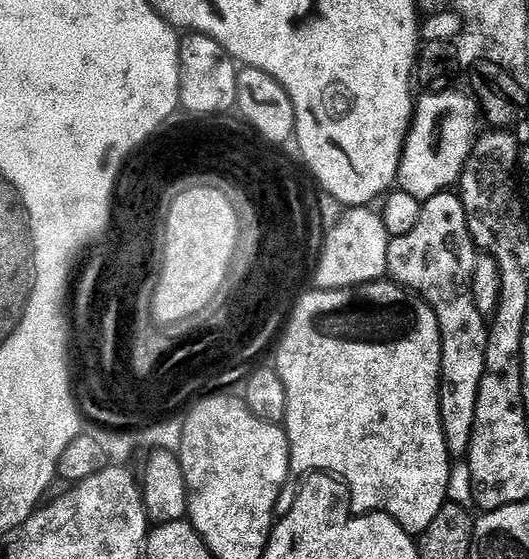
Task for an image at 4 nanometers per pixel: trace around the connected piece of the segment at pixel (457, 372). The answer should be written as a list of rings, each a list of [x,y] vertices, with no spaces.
[[[455,192],[434,195],[420,206],[418,223],[410,235],[391,238],[387,276],[420,294],[438,315],[442,335],[440,368],[440,414],[446,447],[453,458],[465,456],[474,431],[478,387],[486,367],[488,325],[472,298],[472,276],[476,273],[478,250],[466,223],[466,207]]]

